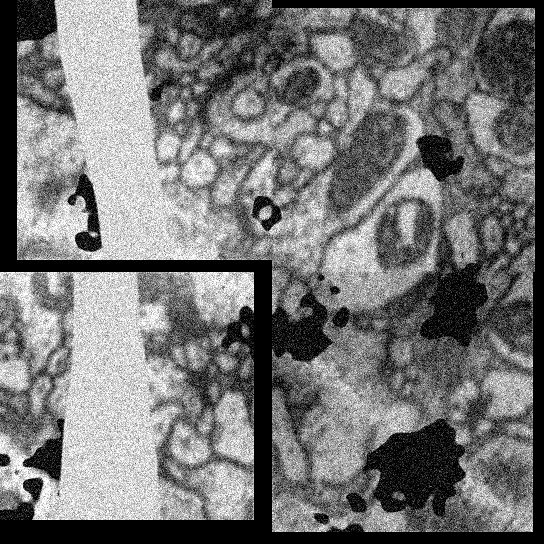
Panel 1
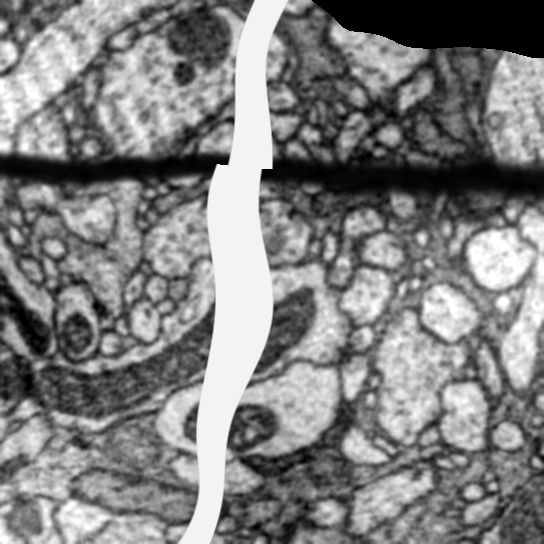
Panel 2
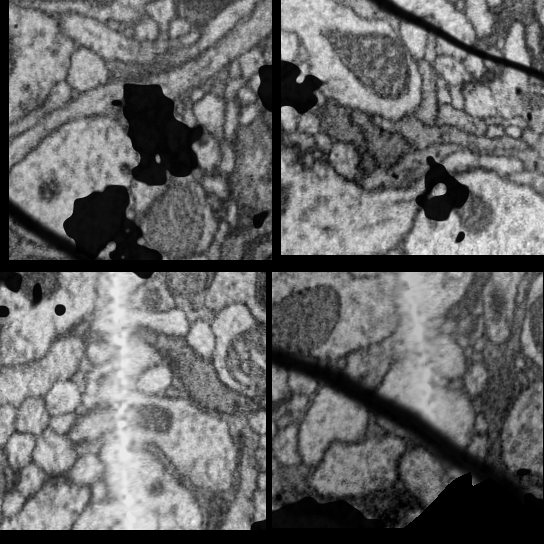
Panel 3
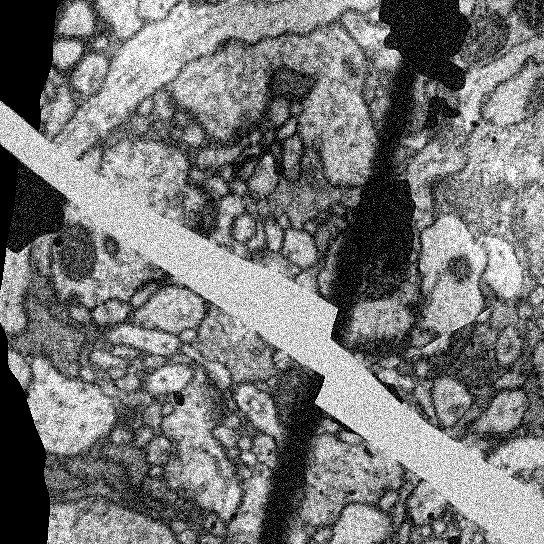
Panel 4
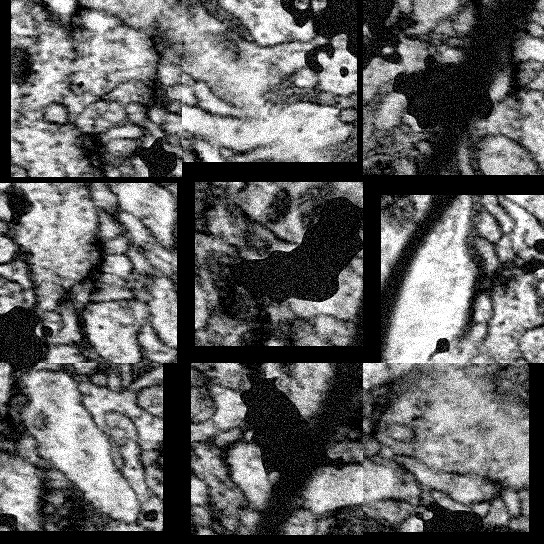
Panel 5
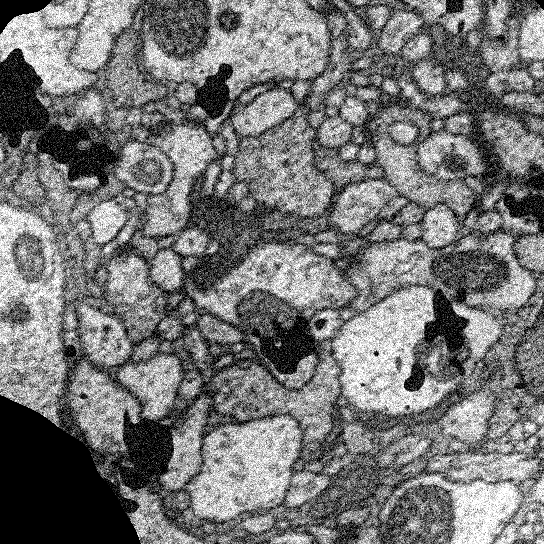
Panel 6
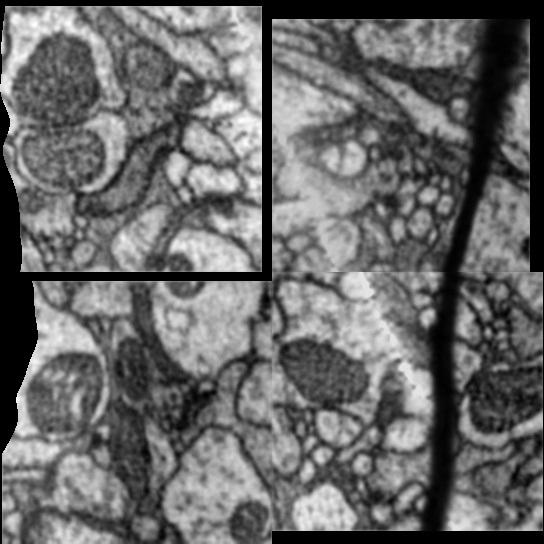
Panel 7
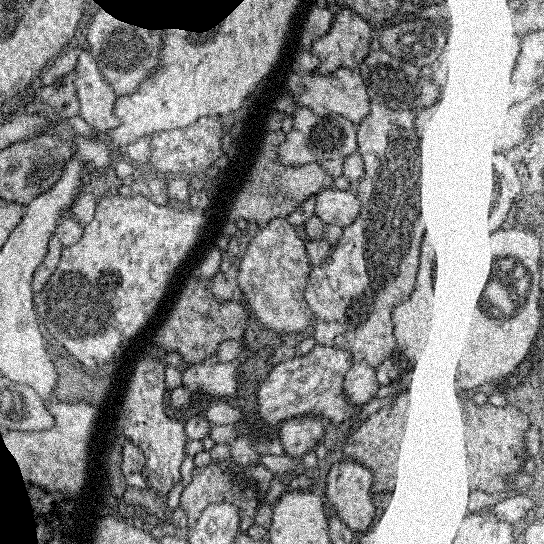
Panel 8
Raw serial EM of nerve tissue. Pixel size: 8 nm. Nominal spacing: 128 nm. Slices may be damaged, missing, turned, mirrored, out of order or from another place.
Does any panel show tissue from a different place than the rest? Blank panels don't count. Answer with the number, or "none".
5

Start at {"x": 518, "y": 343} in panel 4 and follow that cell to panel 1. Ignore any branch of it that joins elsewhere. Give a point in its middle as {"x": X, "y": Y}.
{"x": 492, "y": 235}

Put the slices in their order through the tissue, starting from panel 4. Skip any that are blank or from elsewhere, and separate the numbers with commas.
4, 2, 8, 1, 6, 7, 3

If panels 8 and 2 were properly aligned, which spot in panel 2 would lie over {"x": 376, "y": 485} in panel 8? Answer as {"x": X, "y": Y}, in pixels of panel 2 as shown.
{"x": 458, "y": 346}

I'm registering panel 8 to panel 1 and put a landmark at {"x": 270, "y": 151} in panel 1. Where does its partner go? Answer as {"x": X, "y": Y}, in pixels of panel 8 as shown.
{"x": 267, "y": 227}

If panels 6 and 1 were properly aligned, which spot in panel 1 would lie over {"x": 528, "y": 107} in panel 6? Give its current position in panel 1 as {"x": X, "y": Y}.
{"x": 275, "y": 12}

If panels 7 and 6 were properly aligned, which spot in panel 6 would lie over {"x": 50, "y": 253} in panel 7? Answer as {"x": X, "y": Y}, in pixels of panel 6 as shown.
{"x": 528, "y": 443}

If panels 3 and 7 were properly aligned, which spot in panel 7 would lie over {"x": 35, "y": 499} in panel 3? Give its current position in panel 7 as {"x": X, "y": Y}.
{"x": 323, "y": 282}

